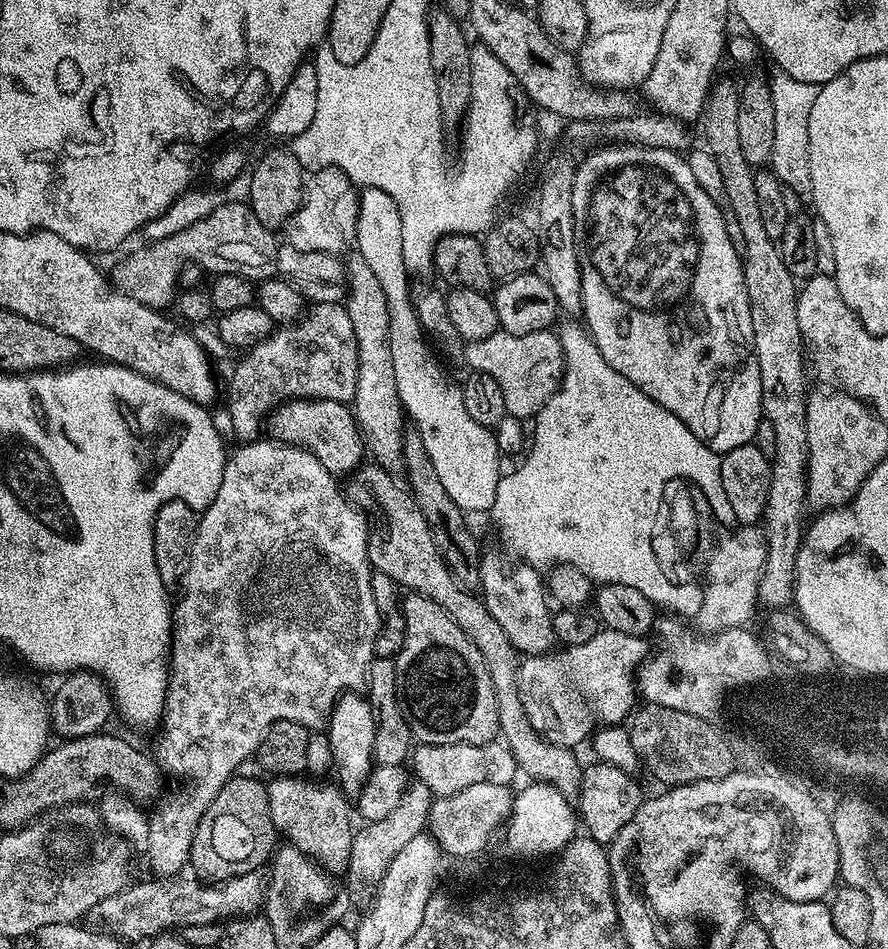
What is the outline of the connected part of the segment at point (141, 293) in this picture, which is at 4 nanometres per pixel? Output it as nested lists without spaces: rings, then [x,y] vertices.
[[[231,202],[222,205],[221,208],[215,208],[213,212],[211,212],[208,216],[204,216],[203,219],[199,220],[194,224],[194,226],[190,226],[186,230],[182,230],[178,234],[174,234],[170,238],[162,238],[158,241],[153,241],[149,243],[148,248],[140,248],[137,250],[133,256],[128,256],[124,261],[121,262],[120,265],[116,268],[116,276],[114,275],[114,284],[117,289],[121,292],[125,292],[128,296],[133,296],[135,300],[138,302],[142,302],[147,308],[155,308],[157,310],[167,309],[167,304],[170,305],[177,299],[178,296],[178,285],[181,283],[181,272],[184,268],[187,268],[189,265],[199,266],[205,273],[212,272],[211,274],[219,274],[221,272],[225,272],[226,274],[238,274],[239,276],[246,276],[249,280],[253,282],[259,282],[261,280],[271,280],[273,277],[277,275],[276,267],[278,266],[278,254],[280,253],[281,245],[279,243],[276,244],[276,236],[277,233],[273,231],[273,229],[267,228],[266,226],[262,226],[262,222],[258,222],[258,218],[252,213],[251,207],[247,203],[242,204],[233,204]]]

